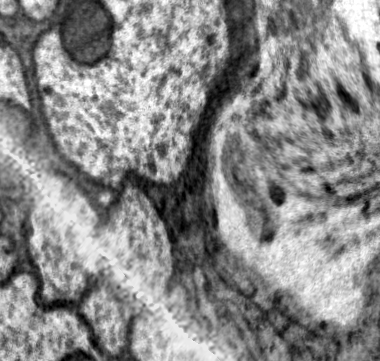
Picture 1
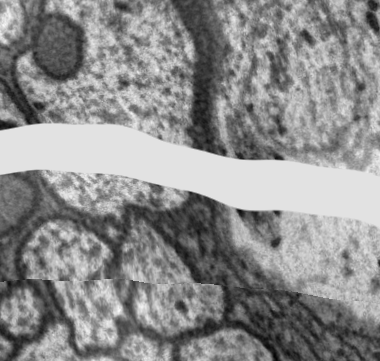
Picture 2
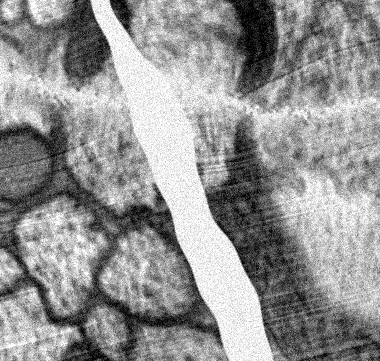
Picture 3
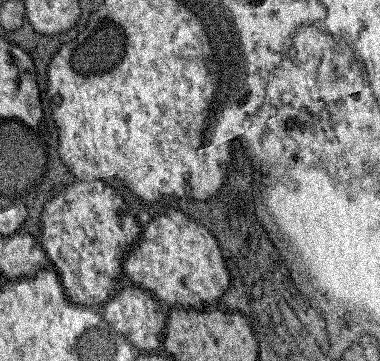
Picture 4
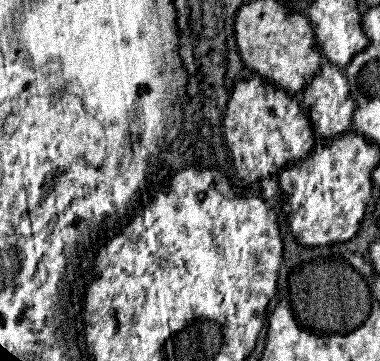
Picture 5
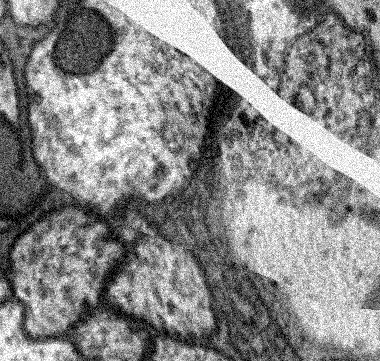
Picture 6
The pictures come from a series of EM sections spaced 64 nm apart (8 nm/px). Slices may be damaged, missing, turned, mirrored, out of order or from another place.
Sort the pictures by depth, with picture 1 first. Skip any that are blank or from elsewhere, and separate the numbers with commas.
1, 2, 5, 6, 3, 4

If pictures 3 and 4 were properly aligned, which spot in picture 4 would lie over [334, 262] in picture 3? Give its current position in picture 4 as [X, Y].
[335, 261]

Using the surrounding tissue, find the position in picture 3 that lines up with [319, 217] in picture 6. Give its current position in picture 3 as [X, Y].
[365, 203]

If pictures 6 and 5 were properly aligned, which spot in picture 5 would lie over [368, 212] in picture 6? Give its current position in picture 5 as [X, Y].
[21, 58]

